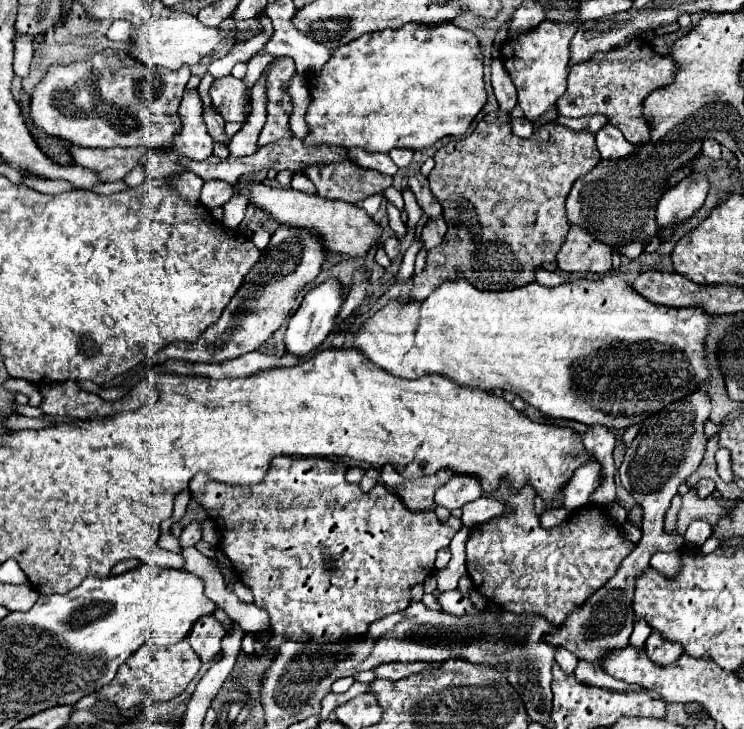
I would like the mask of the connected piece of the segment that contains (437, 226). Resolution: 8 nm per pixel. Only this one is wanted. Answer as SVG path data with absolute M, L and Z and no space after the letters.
M442 214L438 218L430 218L426 222L426 226L422 228L422 234L420 234L422 236L422 242L424 242L424 248L438 246L442 242L446 230L448 230L448 224L446 224L446 220L444 220Z

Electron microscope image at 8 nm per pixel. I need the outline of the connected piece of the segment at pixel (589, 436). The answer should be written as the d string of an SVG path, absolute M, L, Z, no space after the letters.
M598 424L590 426L584 434L584 446L586 450L594 452L596 460L606 460L606 462L614 462L612 452L614 452L614 434L610 434L608 428L602 428Z

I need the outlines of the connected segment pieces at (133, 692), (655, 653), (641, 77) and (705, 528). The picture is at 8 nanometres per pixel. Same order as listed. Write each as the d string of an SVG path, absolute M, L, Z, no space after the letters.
M146 644L138 652L134 652L134 656L130 656L130 660L122 664L122 668L118 668L118 674L110 684L100 688L98 700L114 704L118 710L128 710L142 702L168 702L186 690L198 668L200 660L190 646L158 648L156 644Z
M652 632L646 640L646 654L654 664L668 666L680 658L682 646L680 644L668 644L668 640L662 640L658 636L658 632Z
M630 40L624 46L612 48L608 52L598 52L590 60L572 66L568 76L568 88L558 98L556 106L562 116L594 116L604 114L608 124L622 130L624 138L632 144L646 144L650 140L650 126L642 114L642 100L654 92L654 88L664 88L674 80L678 66L672 56L656 54L648 44Z
M704 518L694 520L686 530L686 546L702 546L712 534L712 524Z

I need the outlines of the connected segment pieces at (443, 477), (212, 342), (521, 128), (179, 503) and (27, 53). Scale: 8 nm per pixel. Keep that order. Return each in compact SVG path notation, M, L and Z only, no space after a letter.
M390 464L382 466L380 478L386 488L390 488L410 510L420 512L434 506L434 492L450 480L452 472L440 470L434 476L418 478L418 480L406 480L400 472L396 472Z
M280 226L270 244L262 250L262 260L246 276L238 294L230 300L220 320L210 326L196 344L170 344L160 350L156 356L148 358L146 364L164 364L166 360L184 360L184 362L222 362L246 352L258 350L290 316L294 310L300 290L314 282L326 262L326 248L312 230L306 228L286 228Z
M514 118L510 122L510 126L512 126L512 132L520 138L530 138L532 136L532 122L526 120L526 118Z
M184 488L184 490L180 490L180 492L176 494L176 498L174 498L174 516L172 516L172 518L174 518L176 522L182 520L182 516L186 514L188 502L190 502L190 490Z
M20 36L14 40L14 74L24 80L30 70L30 62L34 56L34 42L30 36Z

